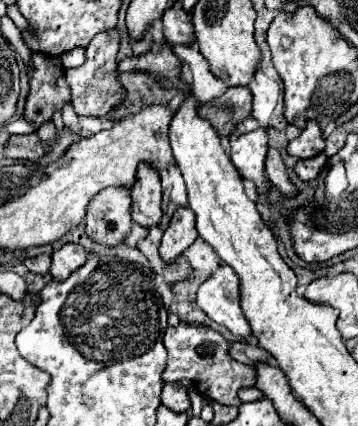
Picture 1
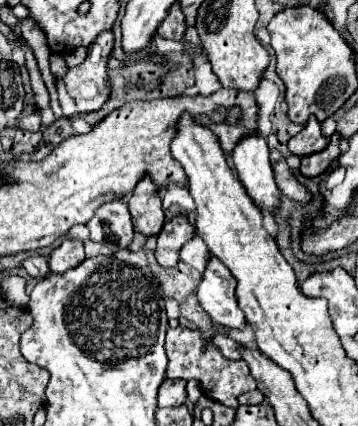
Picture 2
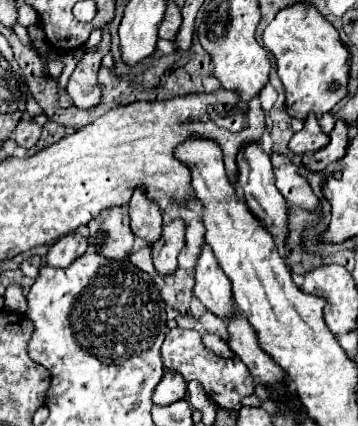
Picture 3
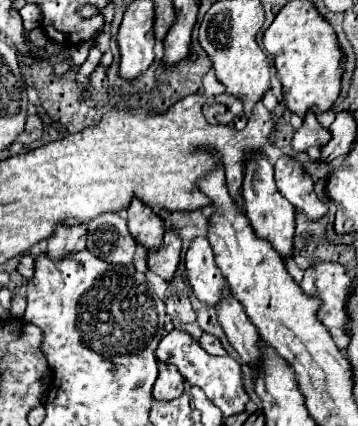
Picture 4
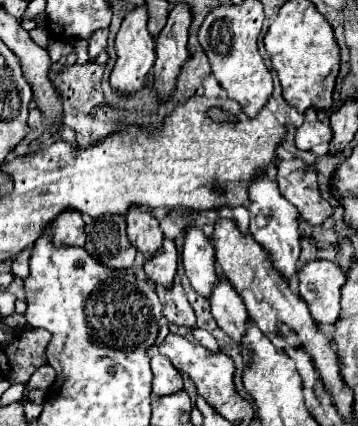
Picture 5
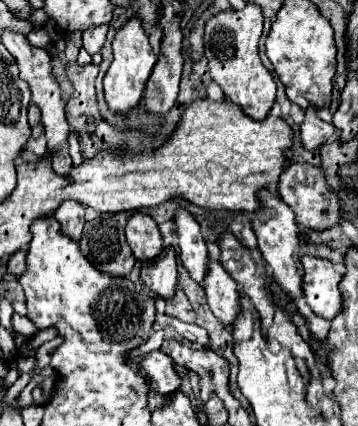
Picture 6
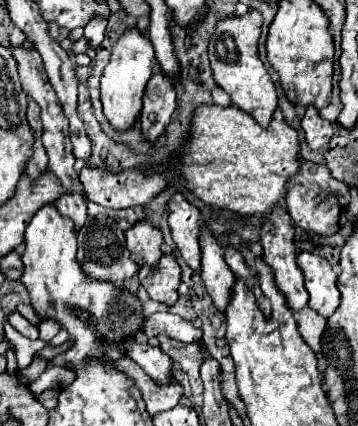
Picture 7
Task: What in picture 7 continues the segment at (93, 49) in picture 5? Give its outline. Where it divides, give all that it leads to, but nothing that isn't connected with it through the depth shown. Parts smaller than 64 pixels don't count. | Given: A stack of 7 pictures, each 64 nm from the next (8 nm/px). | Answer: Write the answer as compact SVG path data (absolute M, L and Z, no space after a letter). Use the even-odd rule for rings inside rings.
M94 16L88 26L84 26L84 36L90 40L90 44L96 48L104 40L104 30L106 30L106 20L100 16Z

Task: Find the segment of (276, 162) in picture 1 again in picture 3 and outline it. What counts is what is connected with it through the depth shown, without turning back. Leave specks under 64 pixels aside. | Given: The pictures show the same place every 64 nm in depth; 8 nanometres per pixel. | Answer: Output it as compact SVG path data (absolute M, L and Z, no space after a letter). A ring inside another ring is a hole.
M272 154L272 166L276 176L276 188L292 206L308 212L316 212L320 208L320 200L314 196L308 180L298 174L298 166L292 164L290 158L282 154Z

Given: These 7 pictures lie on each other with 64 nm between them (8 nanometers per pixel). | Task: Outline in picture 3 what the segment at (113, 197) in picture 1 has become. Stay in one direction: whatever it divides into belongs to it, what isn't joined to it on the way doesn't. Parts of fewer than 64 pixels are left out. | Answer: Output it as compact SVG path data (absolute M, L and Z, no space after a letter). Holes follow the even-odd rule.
M124 206L100 212L94 220L88 222L88 228L88 244L96 254L110 260L126 260L130 256L134 234L130 230L128 210Z

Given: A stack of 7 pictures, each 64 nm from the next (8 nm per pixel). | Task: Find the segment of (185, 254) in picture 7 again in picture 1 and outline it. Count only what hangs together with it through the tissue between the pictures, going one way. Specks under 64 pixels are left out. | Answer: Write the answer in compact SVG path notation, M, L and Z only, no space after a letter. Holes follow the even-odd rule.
M222 264L198 290L198 306L216 322L236 336L248 336L250 324L240 310L238 276Z

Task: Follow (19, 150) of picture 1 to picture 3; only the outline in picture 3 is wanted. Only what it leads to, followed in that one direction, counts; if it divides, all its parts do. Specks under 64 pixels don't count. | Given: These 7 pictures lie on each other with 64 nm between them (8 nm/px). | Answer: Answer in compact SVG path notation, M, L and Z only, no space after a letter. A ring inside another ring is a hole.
M26 118L26 120L22 120L22 122L18 124L14 138L16 138L18 146L22 146L22 148L32 148L32 146L38 142L40 132L42 132L40 124L36 124L32 118Z

